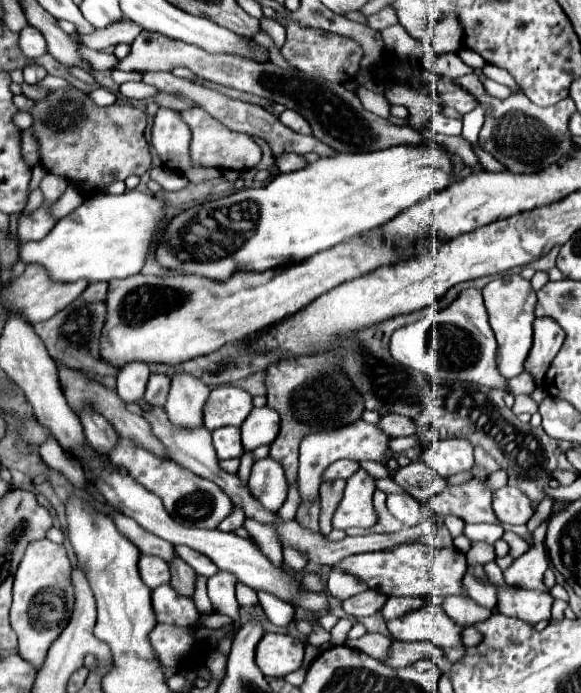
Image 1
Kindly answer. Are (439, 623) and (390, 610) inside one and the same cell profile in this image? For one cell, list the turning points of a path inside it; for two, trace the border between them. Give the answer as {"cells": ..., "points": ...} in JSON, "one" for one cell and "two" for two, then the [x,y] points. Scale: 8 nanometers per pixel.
{"cells":"two","points":[[386,620],[402,617],[403,615],[406,615],[411,611],[416,611],[417,609],[424,607],[425,605],[431,604],[442,606]]}

